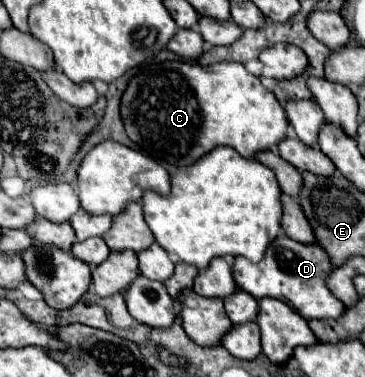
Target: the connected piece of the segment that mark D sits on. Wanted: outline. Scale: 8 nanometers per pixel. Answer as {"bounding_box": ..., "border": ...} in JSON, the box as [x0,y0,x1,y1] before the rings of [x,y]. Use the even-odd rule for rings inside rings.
{"bounding_box":[233,235,347,321],"border":[[[281,235],[273,245],[269,245],[265,257],[259,263],[245,261],[245,257],[235,257],[233,279],[239,289],[253,295],[257,301],[273,297],[295,309],[307,321],[311,319],[341,319],[347,307],[331,293],[327,279],[333,271],[329,253],[319,245],[301,245],[285,235]]]}

